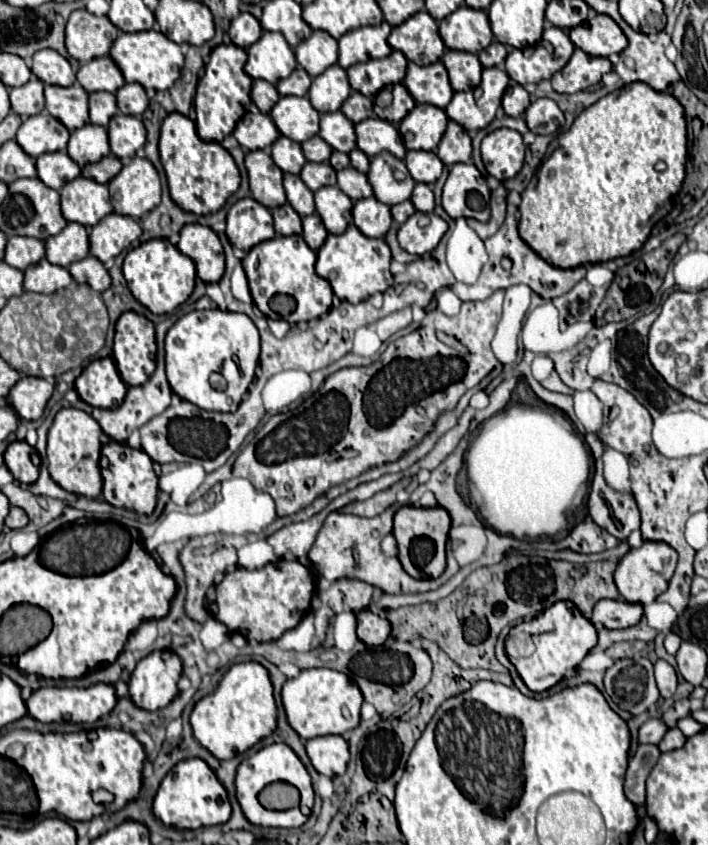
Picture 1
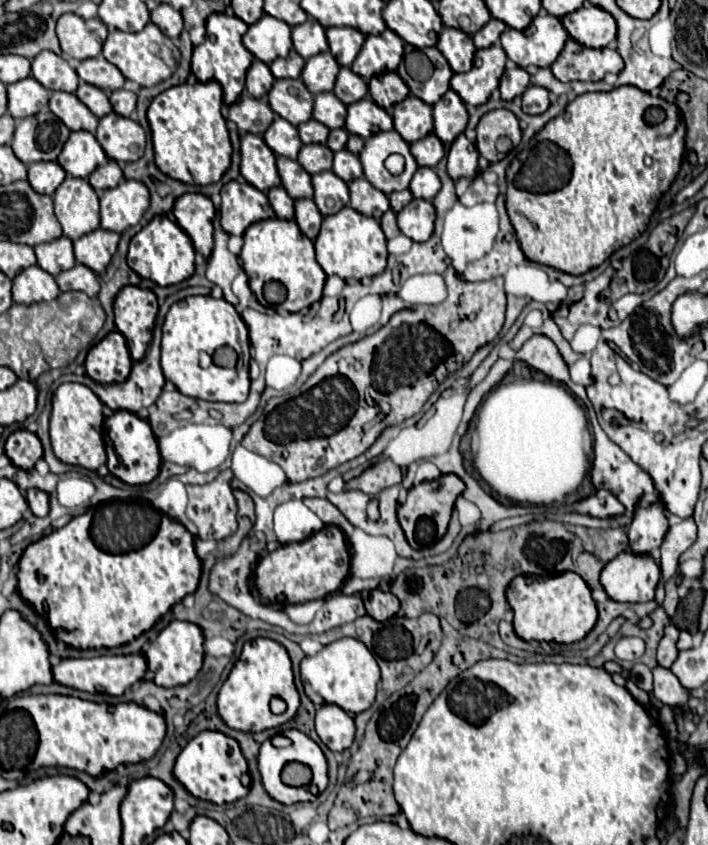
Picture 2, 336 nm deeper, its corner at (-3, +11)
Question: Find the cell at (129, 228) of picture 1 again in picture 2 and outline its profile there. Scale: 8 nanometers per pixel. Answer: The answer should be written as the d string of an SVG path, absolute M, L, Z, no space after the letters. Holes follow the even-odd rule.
M97 228L73 242L75 262L85 264L89 270L97 274L103 274L117 250L117 242L119 242L119 236L115 232Z

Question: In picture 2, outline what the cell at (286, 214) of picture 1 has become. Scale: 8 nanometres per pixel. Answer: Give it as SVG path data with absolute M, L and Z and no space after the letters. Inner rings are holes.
M277 186L277 188L271 188L267 192L267 198L269 198L269 204L271 208L275 210L277 218L285 218L285 220L291 220L295 216L295 202L293 198L285 192L285 188Z

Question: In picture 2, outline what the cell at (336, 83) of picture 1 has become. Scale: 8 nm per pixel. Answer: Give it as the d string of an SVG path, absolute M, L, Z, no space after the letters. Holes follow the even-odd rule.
M321 52L305 62L301 78L311 94L319 94L333 90L337 72L339 72L339 64L335 62L335 58L329 52Z

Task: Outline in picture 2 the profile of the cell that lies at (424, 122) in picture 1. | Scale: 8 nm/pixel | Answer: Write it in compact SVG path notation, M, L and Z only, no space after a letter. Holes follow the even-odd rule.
M407 96L401 104L393 106L395 130L405 142L415 142L433 132L433 112L431 106L415 96Z

